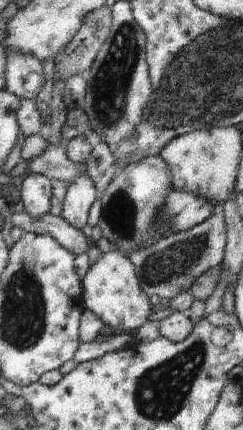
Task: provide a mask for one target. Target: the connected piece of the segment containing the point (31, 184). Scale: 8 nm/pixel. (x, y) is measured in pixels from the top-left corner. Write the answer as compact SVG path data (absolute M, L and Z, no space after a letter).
M30 174L21 186L21 203L25 206L25 213L31 217L41 217L49 214L52 195L52 181L45 175Z

